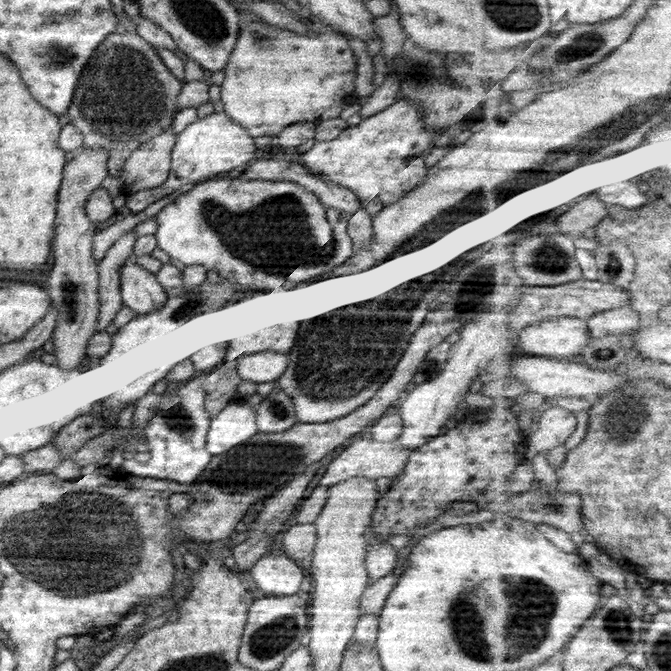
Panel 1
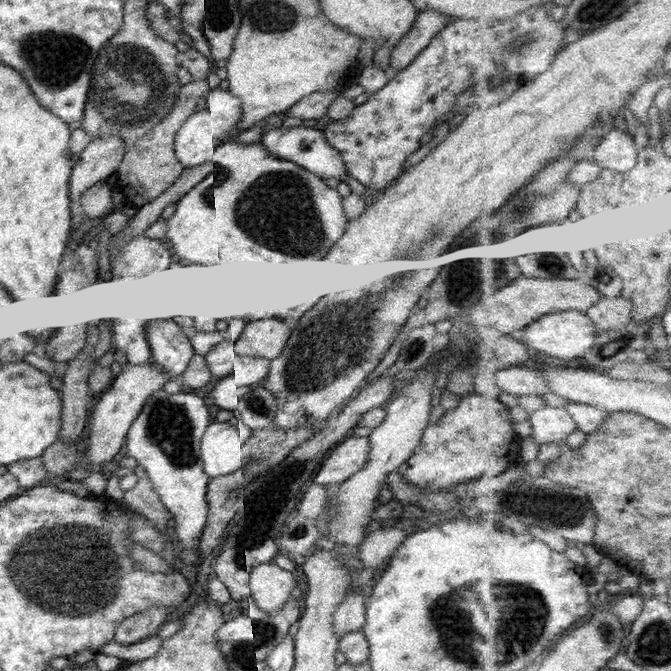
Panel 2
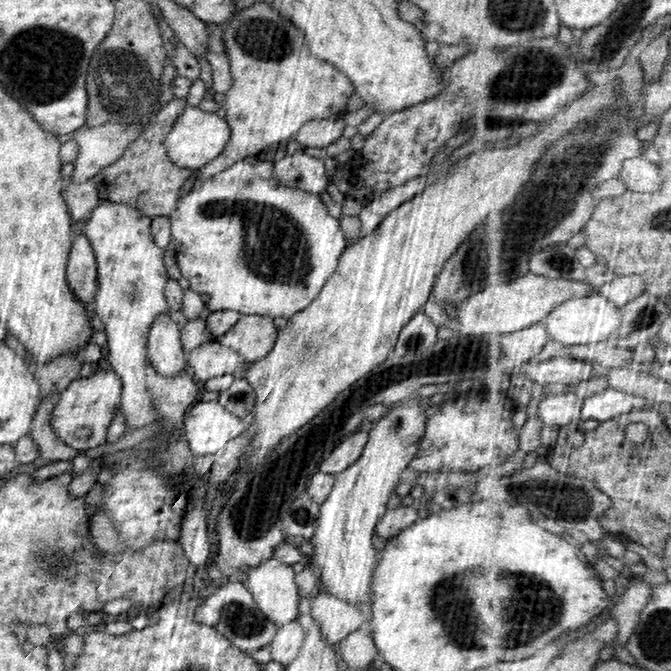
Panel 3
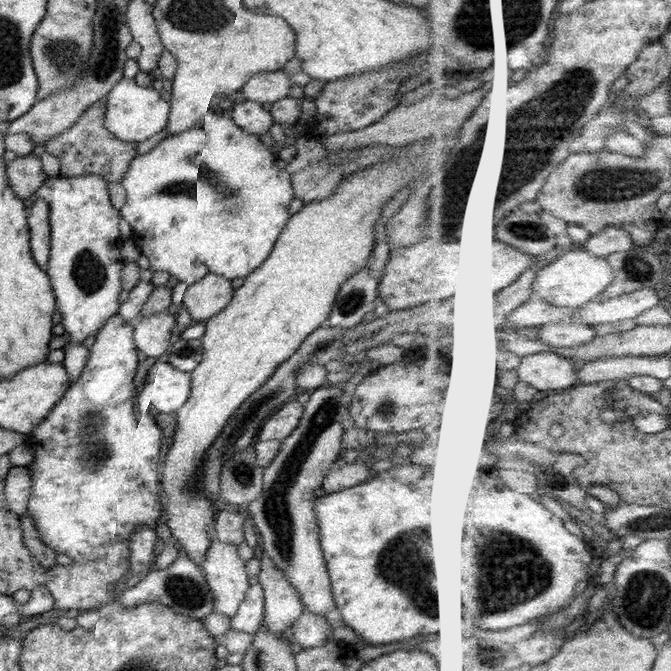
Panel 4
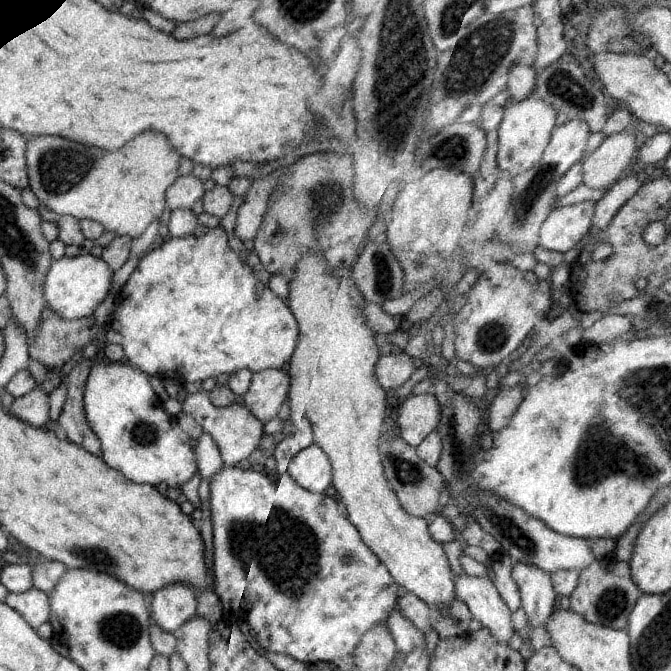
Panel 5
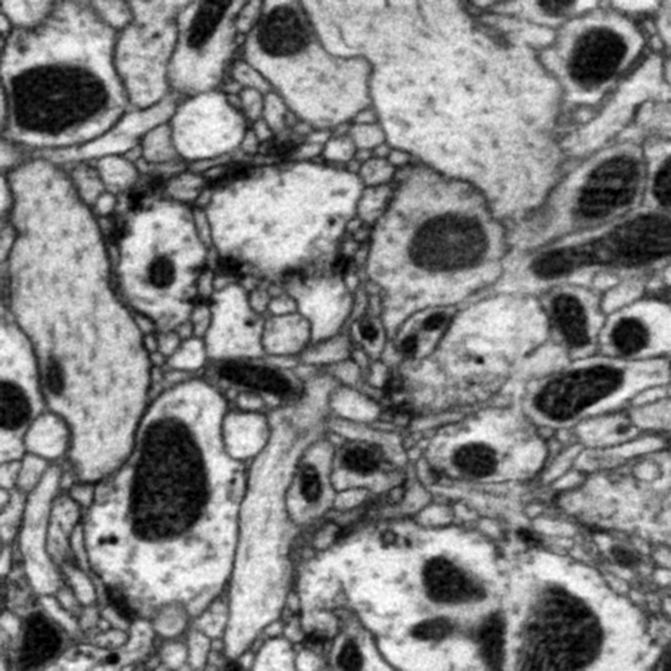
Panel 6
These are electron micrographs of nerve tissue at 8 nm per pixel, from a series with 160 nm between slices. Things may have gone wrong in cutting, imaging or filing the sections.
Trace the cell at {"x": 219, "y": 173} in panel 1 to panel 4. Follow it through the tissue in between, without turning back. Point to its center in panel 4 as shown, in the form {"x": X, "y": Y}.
{"x": 132, "y": 114}

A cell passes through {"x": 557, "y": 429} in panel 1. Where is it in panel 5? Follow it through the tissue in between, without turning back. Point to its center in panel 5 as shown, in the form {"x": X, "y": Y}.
{"x": 563, "y": 229}

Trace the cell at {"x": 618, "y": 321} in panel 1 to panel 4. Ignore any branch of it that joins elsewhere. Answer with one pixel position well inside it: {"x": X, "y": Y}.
{"x": 613, "y": 239}

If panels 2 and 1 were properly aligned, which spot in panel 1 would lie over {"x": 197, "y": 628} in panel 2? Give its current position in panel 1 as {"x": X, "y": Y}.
{"x": 205, "y": 608}

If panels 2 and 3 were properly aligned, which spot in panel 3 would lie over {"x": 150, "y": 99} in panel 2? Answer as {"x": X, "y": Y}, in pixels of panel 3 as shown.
{"x": 145, "y": 104}

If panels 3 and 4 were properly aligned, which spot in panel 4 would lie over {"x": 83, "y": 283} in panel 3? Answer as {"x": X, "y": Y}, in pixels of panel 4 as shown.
{"x": 39, "y": 266}

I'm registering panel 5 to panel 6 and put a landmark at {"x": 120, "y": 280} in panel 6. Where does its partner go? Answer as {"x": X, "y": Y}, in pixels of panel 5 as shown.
{"x": 107, "y": 462}

